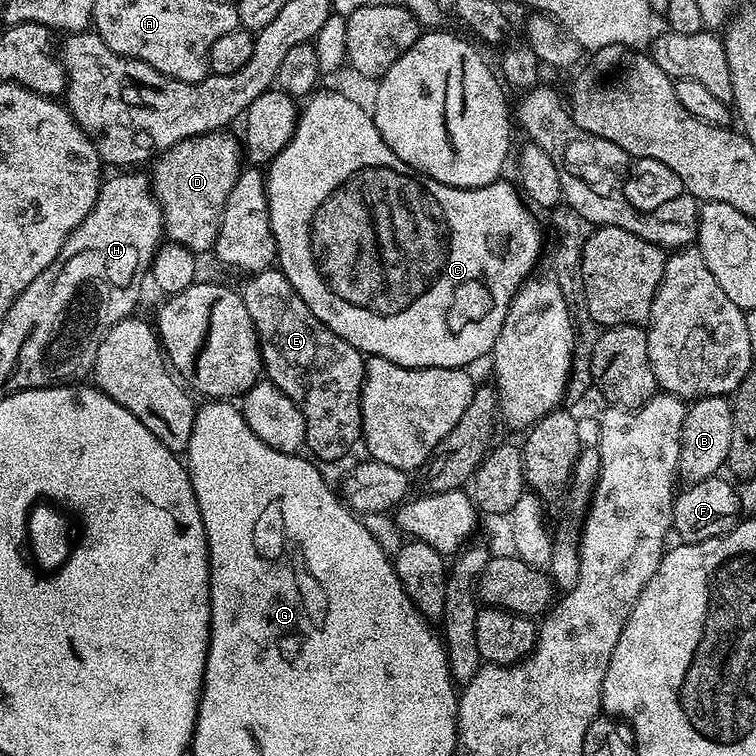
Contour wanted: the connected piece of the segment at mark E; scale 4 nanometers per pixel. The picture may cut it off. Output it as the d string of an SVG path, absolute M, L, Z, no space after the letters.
M280 269L253 273L247 280L240 293L260 343L263 375L302 410L307 451L312 451L311 455L320 462L343 461L343 456L361 443L364 430L360 405L366 367L364 353L338 338L330 326L318 322Z

